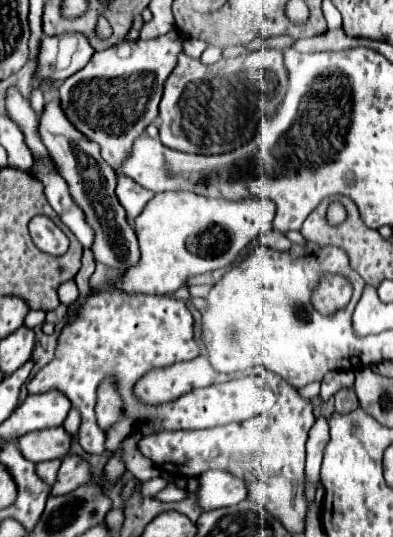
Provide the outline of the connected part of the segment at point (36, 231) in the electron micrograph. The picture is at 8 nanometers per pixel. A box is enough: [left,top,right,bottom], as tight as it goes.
[30,215,68,255]

